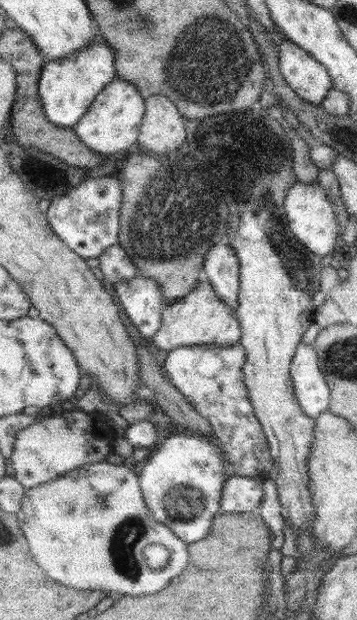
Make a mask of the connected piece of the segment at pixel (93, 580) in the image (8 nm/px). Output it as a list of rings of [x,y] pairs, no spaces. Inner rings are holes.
[[[112,463],[89,464],[84,468],[74,469],[56,481],[49,481],[38,487],[26,490],[22,509],[17,513],[22,521],[21,529],[25,537],[30,537],[29,545],[34,549],[34,557],[50,577],[62,581],[64,585],[76,589],[104,589],[104,591],[120,591],[124,595],[152,595],[164,591],[174,577],[186,571],[190,555],[189,544],[184,543],[172,529],[162,525],[150,511],[145,494],[141,488],[138,469],[128,469],[124,465]],[[148,545],[166,545],[170,551],[170,563],[162,571],[150,569],[144,557],[144,549]]]

